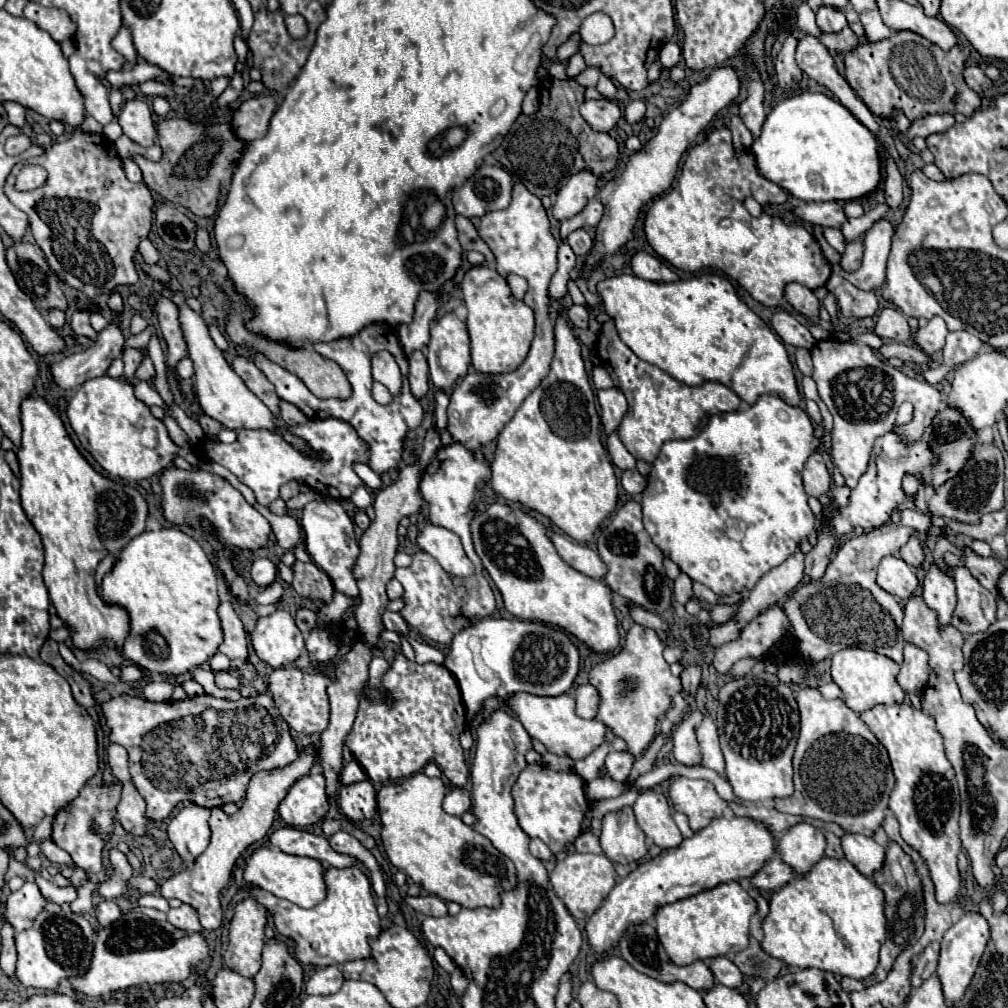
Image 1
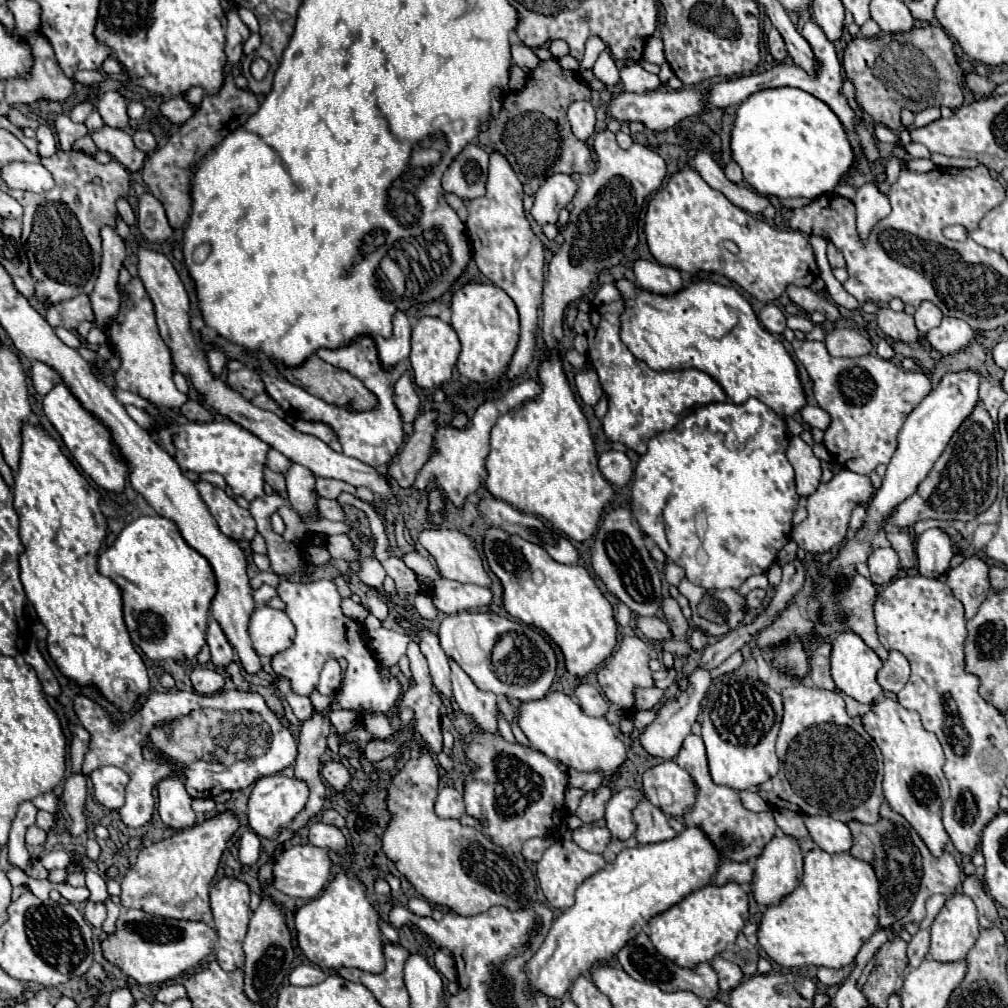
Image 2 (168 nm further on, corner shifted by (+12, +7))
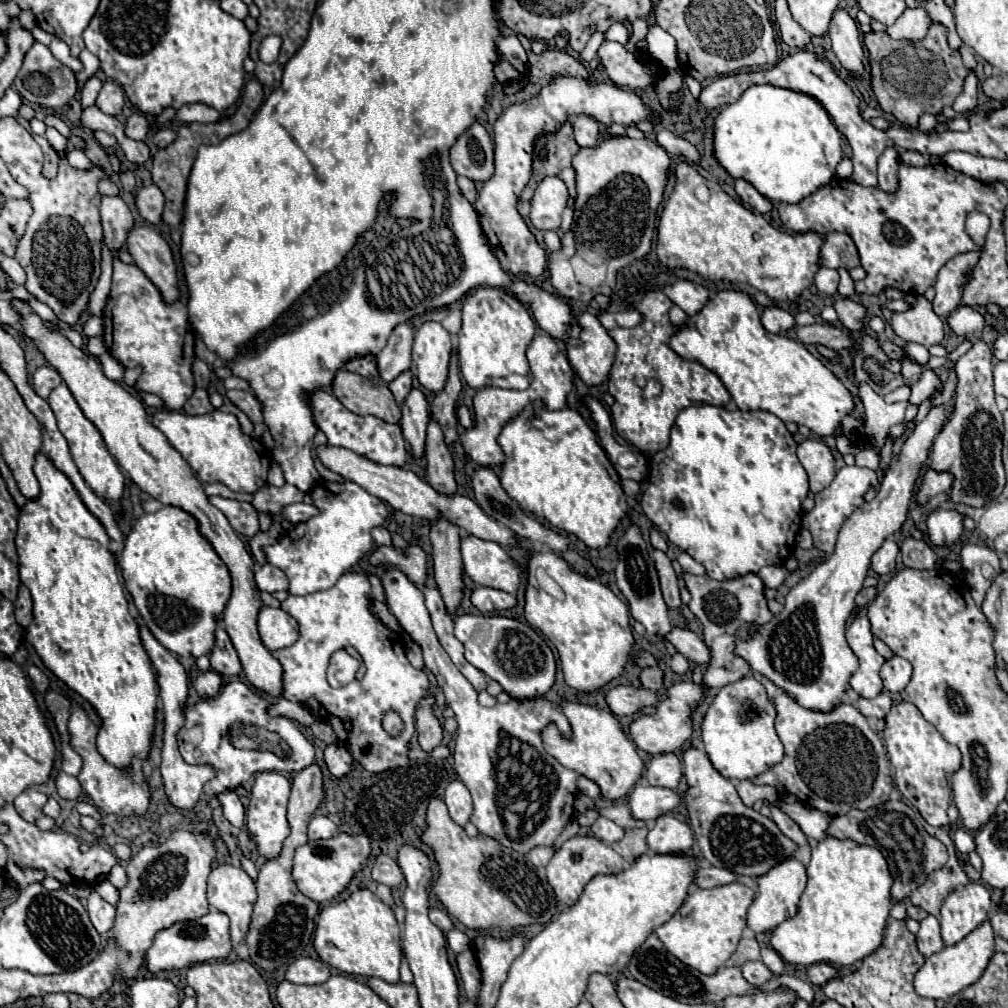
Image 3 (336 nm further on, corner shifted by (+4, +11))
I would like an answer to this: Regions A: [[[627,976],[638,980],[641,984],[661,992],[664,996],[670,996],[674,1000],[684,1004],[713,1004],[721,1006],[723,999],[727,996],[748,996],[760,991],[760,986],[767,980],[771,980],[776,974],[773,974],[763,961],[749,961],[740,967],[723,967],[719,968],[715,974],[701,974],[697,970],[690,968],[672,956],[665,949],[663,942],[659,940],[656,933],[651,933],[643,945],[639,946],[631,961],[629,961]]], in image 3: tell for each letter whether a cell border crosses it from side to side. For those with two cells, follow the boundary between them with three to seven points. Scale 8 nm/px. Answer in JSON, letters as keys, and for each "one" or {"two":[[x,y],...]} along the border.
{"A":{"two":[[740,967],[742,976],[748,982],[758,987]]}}

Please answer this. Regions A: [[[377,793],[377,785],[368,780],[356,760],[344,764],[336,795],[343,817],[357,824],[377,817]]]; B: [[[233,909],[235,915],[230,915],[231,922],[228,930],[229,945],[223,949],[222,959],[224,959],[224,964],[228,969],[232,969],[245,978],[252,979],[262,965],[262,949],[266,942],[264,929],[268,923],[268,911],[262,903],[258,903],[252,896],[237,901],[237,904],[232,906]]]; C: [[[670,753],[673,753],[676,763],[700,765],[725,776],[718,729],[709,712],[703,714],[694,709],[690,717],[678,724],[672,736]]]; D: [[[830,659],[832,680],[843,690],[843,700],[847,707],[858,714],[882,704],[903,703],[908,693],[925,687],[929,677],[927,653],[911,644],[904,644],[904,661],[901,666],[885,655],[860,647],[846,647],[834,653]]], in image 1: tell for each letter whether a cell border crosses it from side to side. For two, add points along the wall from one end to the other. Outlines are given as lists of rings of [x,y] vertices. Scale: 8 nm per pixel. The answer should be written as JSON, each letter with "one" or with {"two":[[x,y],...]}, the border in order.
{"A":{"two":[[367,779],[364,778],[340,784]]},"B":"one","C":{"two":[[704,714],[695,732],[700,764]]},"D":{"two":[[900,666],[895,679],[896,683],[907,694]]}}

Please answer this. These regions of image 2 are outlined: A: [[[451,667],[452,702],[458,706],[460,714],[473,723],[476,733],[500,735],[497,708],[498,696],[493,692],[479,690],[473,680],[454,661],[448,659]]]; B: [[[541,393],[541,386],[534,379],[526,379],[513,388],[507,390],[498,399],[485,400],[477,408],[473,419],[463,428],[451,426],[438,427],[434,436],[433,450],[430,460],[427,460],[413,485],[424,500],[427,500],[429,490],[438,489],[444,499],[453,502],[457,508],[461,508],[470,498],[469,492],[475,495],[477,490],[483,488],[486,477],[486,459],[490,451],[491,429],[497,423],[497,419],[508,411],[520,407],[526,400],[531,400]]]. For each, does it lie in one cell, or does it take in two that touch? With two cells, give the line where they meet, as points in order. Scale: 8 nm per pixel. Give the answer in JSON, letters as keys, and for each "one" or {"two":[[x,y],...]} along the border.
{"A":"one","B":"one"}

